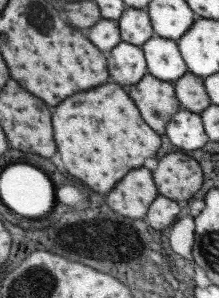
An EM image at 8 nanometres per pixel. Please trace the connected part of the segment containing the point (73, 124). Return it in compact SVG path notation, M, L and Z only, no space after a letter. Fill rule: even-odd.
M114 83L74 93L52 111L52 133L64 169L96 193L108 193L130 169L158 151L160 137L140 119L130 97Z

